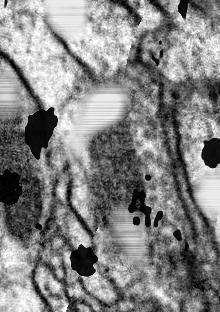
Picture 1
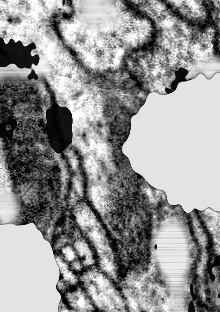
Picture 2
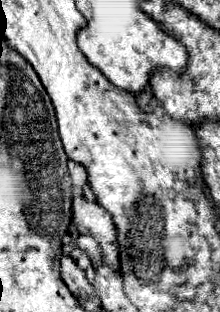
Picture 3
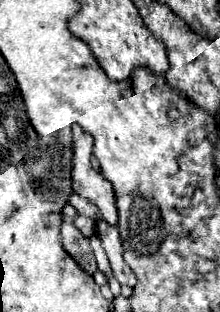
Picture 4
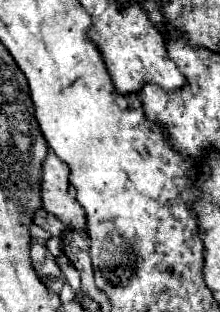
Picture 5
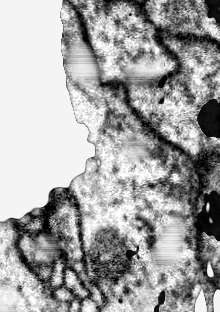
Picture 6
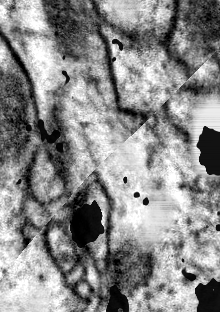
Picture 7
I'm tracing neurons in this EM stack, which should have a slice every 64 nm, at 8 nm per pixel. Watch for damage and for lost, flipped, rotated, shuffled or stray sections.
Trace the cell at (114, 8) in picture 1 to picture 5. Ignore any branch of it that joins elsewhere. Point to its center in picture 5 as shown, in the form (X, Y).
(135, 53)

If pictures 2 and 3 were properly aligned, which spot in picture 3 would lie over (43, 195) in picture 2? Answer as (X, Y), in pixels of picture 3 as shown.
(51, 206)

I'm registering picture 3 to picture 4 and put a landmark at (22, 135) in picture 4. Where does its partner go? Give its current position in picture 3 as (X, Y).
(51, 152)

